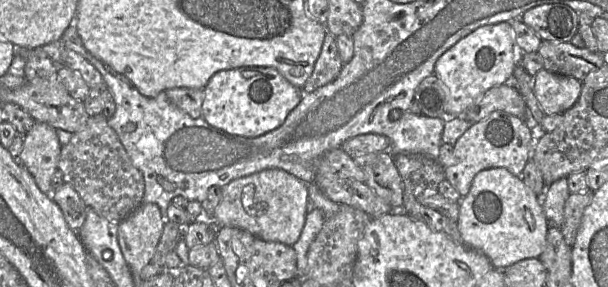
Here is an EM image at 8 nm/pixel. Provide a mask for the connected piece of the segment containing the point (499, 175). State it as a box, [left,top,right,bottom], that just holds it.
[457,168,550,269]

